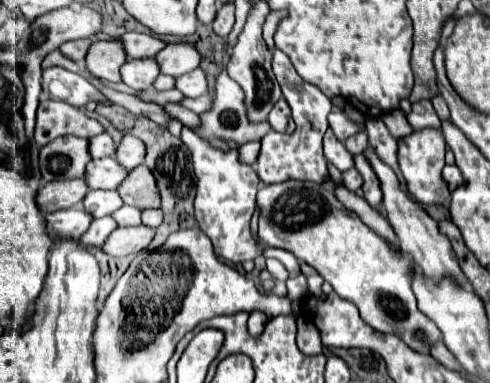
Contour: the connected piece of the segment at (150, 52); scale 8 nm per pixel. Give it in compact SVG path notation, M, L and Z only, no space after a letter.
M135 31L123 33L121 37L103 35L103 39L119 39L123 43L127 59L153 59L165 47L165 43L155 35L143 35Z

